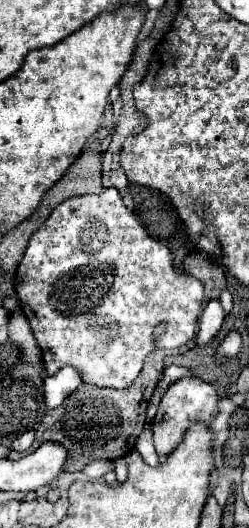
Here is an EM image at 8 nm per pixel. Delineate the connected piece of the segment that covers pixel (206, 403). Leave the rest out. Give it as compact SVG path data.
M180 378L178 382L174 382L166 390L166 394L162 396L158 414L156 414L154 422L152 422L154 446L156 446L158 456L160 458L168 456L178 446L178 440L184 438L184 432L192 422L210 424L214 420L214 416L216 416L216 404L218 404L218 394L216 394L216 388L212 384L206 384L200 378Z

